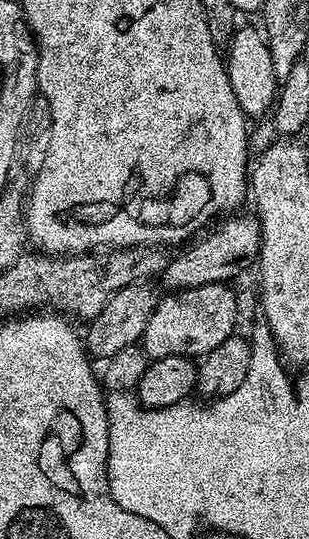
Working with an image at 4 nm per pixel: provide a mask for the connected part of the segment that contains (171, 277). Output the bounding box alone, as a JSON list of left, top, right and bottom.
[160,212,261,290]

